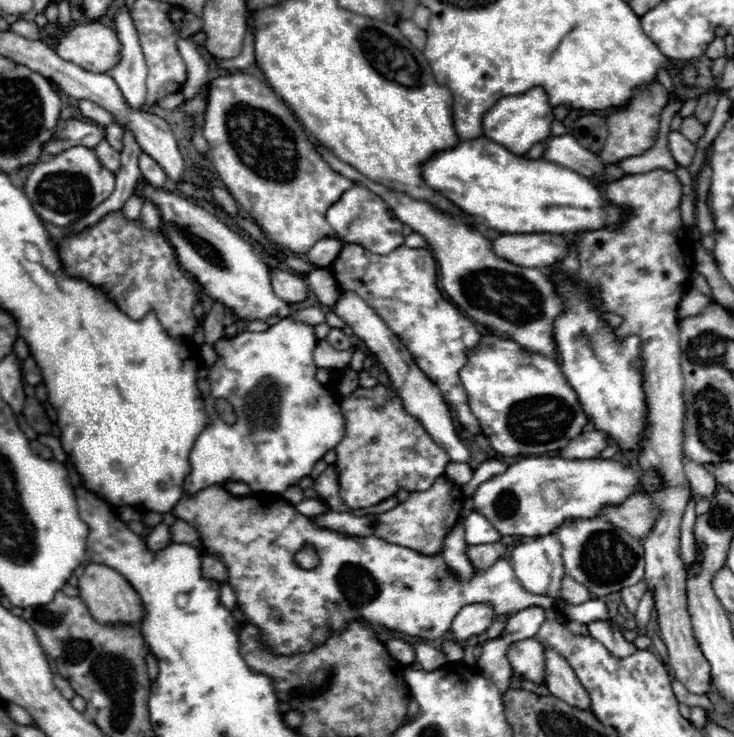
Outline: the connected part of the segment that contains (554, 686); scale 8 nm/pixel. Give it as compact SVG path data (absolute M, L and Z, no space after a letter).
M546 649L546 687L554 697L566 701L568 705L590 711L590 697L586 689L580 685L566 659L552 649Z

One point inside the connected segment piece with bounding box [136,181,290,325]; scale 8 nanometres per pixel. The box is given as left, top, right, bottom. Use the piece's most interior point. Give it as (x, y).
(230, 270)

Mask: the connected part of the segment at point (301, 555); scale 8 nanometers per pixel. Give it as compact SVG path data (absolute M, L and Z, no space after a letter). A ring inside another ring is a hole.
M304 547L302 551L296 553L296 563L300 567L304 567L304 569L312 569L312 567L318 565L318 555L316 555L316 551L312 547Z

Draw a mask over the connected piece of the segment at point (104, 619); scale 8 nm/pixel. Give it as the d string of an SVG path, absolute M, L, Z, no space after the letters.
M90 563L84 571L84 575L78 579L80 597L88 605L92 617L100 621L100 625L112 625L112 621L124 621L124 625L140 625L144 619L144 605L140 601L140 595L132 589L132 585L112 567Z

